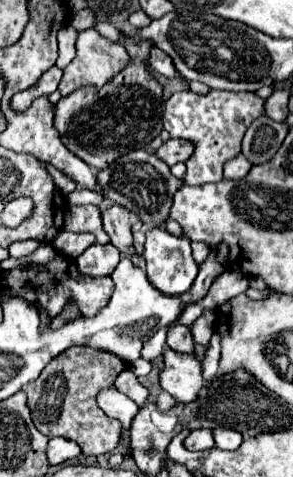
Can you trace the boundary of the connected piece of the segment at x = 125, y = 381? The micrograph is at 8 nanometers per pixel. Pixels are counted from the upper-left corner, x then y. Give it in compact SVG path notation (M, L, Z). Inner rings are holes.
M131 369L123 371L119 377L117 377L117 389L121 393L125 393L129 399L133 399L137 403L137 407L143 407L147 403L147 397L149 397L149 389L143 387L139 383L139 379L135 377L135 373Z

